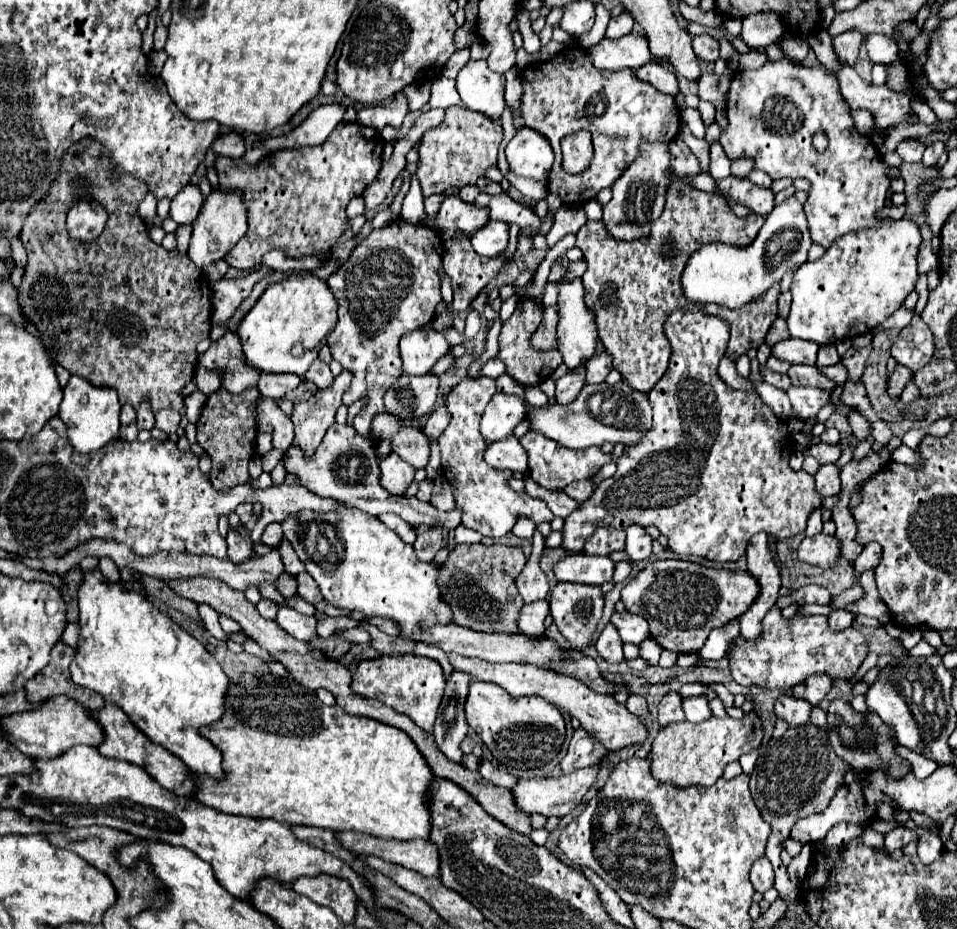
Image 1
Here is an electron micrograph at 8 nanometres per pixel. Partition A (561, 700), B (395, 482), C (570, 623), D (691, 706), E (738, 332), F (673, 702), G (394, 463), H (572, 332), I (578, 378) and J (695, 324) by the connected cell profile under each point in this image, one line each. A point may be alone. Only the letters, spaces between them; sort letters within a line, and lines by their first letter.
A
B G
C
D
E
F
H
I
J

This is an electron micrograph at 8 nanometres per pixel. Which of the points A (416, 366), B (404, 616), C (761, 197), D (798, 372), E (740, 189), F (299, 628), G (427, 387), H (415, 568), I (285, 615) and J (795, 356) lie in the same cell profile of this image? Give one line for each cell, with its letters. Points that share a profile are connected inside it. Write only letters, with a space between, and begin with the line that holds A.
A
B H
C E
D
F I
G
J

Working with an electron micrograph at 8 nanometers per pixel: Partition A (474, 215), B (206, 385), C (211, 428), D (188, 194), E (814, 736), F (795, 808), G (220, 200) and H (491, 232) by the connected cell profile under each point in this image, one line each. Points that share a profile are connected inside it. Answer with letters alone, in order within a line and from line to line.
A
B
C
D
E F
G
H

